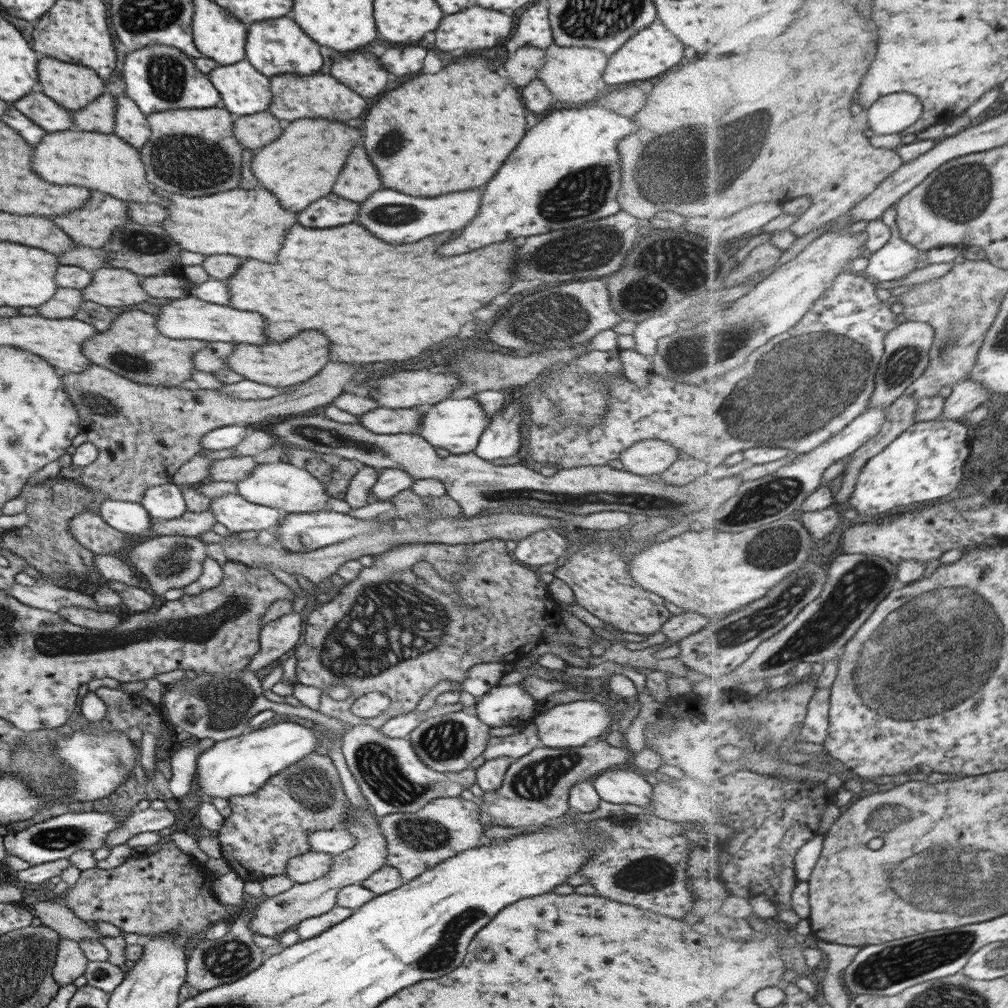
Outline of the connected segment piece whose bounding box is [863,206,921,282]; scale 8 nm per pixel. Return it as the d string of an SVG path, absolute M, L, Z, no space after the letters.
M891 206L880 218L883 224L891 228L891 239L881 250L872 253L869 265L863 272L875 281L905 278L919 263L921 249L903 240L895 221L896 215L896 206Z

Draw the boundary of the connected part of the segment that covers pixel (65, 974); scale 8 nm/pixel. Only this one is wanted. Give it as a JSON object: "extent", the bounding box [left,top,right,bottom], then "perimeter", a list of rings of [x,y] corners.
{"extent":[52,938,88,987],"perimeter":[[[59,938],[55,966],[53,966],[52,978],[60,987],[73,983],[84,974],[88,961],[85,959],[79,943]]]}

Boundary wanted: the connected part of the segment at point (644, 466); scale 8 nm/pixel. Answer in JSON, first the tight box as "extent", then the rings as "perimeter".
{"extent":[619,439,678,477],"perimeter":[[[647,439],[627,446],[619,454],[619,461],[623,463],[626,472],[645,477],[663,473],[678,460],[677,454],[678,450],[670,444]]]}

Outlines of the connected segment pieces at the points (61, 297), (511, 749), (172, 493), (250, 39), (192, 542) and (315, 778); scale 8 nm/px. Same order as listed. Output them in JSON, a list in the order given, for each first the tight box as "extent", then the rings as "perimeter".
[{"extent":[36,287,83,319],"perimeter":[[[57,287],[55,293],[36,308],[37,315],[51,319],[73,317],[81,303],[83,298],[80,290]]]},{"extent":[481,722,542,761],"perimeter":[[[530,722],[524,729],[516,734],[503,737],[490,737],[481,756],[485,761],[507,756],[517,759],[527,755],[531,750],[542,747],[537,738],[537,728]]]},{"extent":[138,481,187,520],"perimeter":[[[166,481],[160,486],[151,486],[147,488],[143,492],[142,498],[138,504],[145,509],[145,512],[149,514],[151,519],[172,520],[173,518],[181,517],[181,514],[187,512],[184,499],[182,498],[178,486]]]},{"extent":[244,18,321,76],"perimeter":[[[275,18],[271,22],[253,22],[245,38],[244,58],[263,76],[275,76],[283,73],[309,75],[321,68],[319,46],[311,42],[289,18]]]},{"extent":[127,536,205,596],"perimeter":[[[161,536],[152,537],[141,542],[135,541],[133,547],[127,552],[127,562],[135,568],[142,579],[147,580],[151,596],[163,596],[171,588],[183,588],[191,584],[202,571],[202,562],[205,556],[205,544],[195,537]]]},{"extent":[216,754,348,881],"perimeter":[[[309,754],[303,756],[299,763],[287,765],[287,768],[267,779],[267,782],[247,796],[231,796],[228,799],[231,814],[223,819],[221,827],[216,832],[221,850],[230,870],[244,881],[261,881],[265,877],[283,875],[285,864],[289,858],[305,854],[310,850],[307,834],[338,827],[345,816],[348,800],[343,794],[342,786],[335,767],[328,756]]]}]

